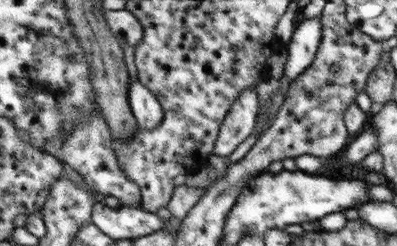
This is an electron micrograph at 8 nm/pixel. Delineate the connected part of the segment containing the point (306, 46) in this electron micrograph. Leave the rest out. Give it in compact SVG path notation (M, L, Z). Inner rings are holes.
M319 17L310 20L299 18L296 21L292 38L288 42L287 61L283 67L283 76L288 81L294 81L307 70L307 65L312 64L321 40L322 20Z

